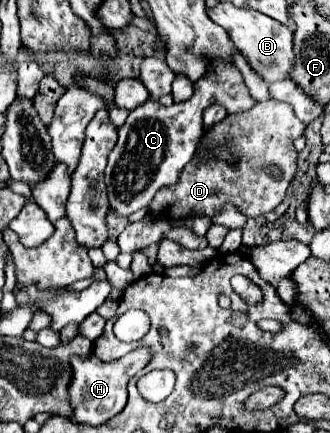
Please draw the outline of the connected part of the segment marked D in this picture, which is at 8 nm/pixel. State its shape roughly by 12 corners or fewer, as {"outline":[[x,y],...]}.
{"outline":[[288,103],[228,115],[204,145],[240,155],[192,159],[160,189],[162,219],[272,211],[296,173],[306,125]]}

